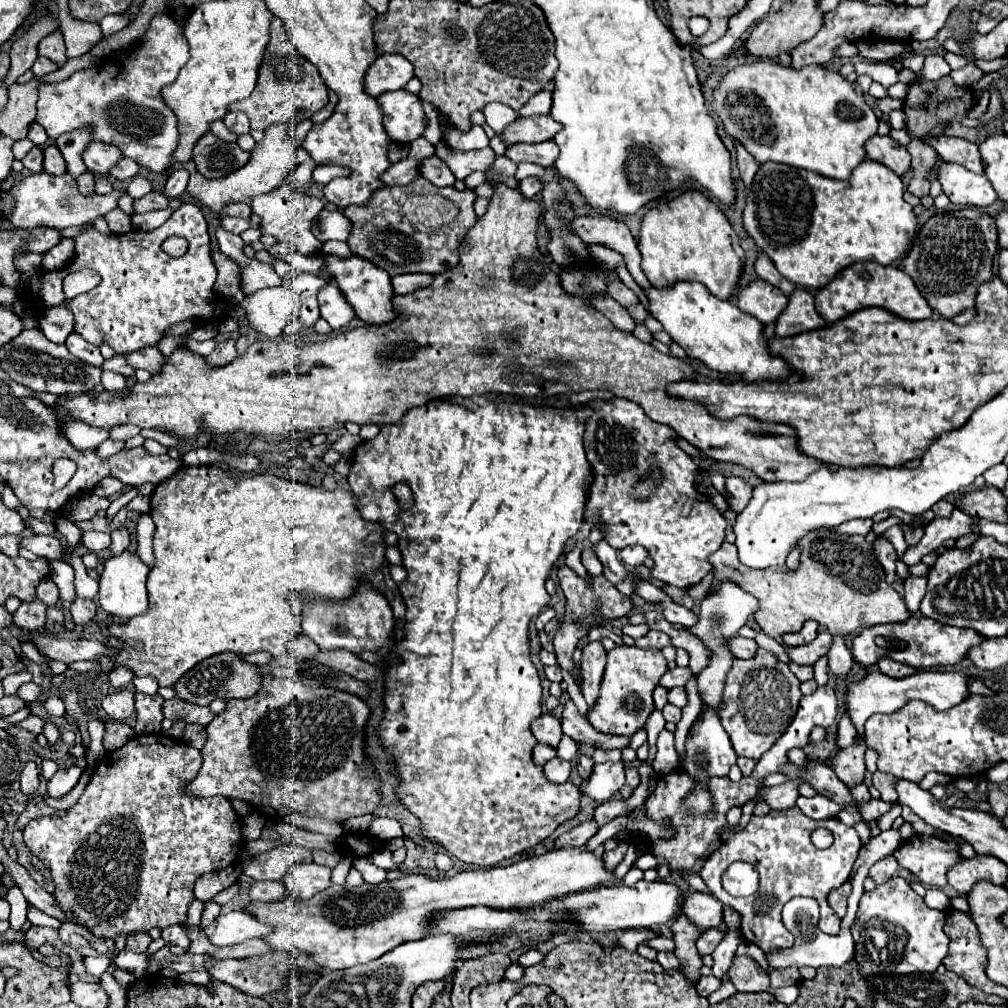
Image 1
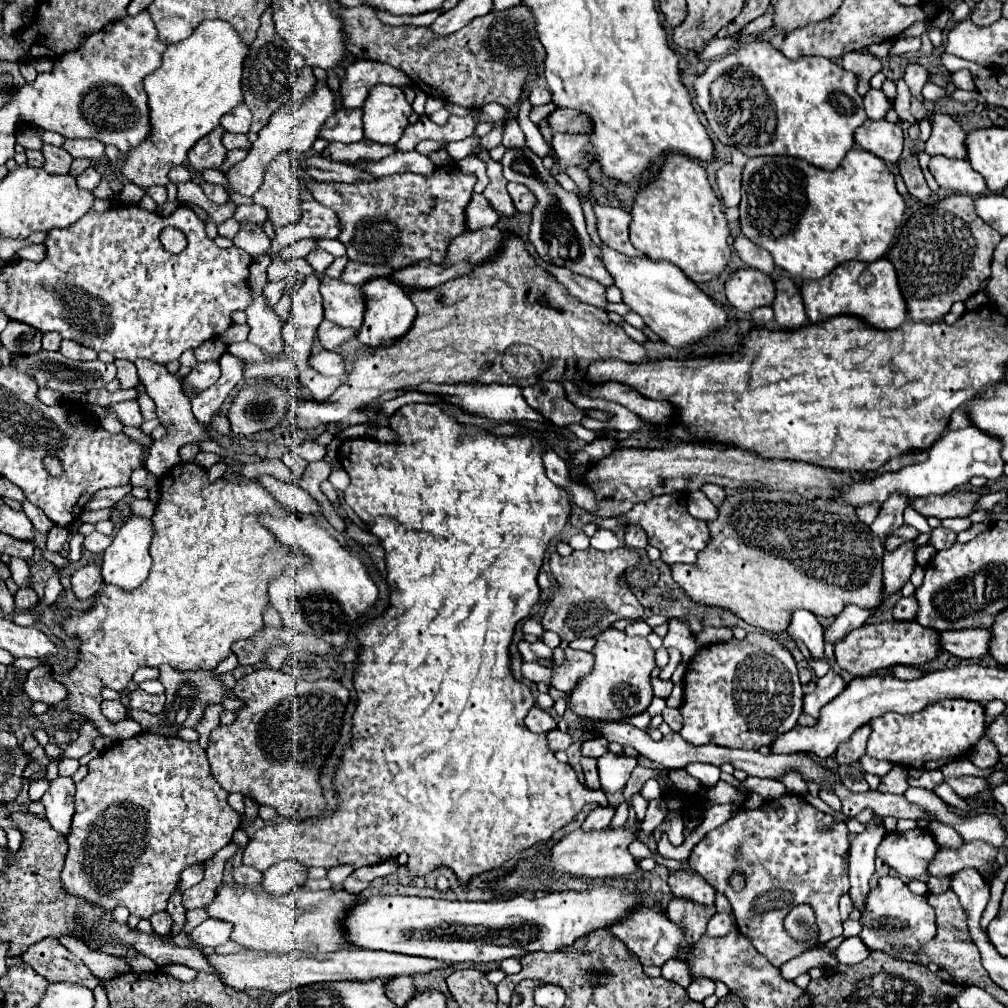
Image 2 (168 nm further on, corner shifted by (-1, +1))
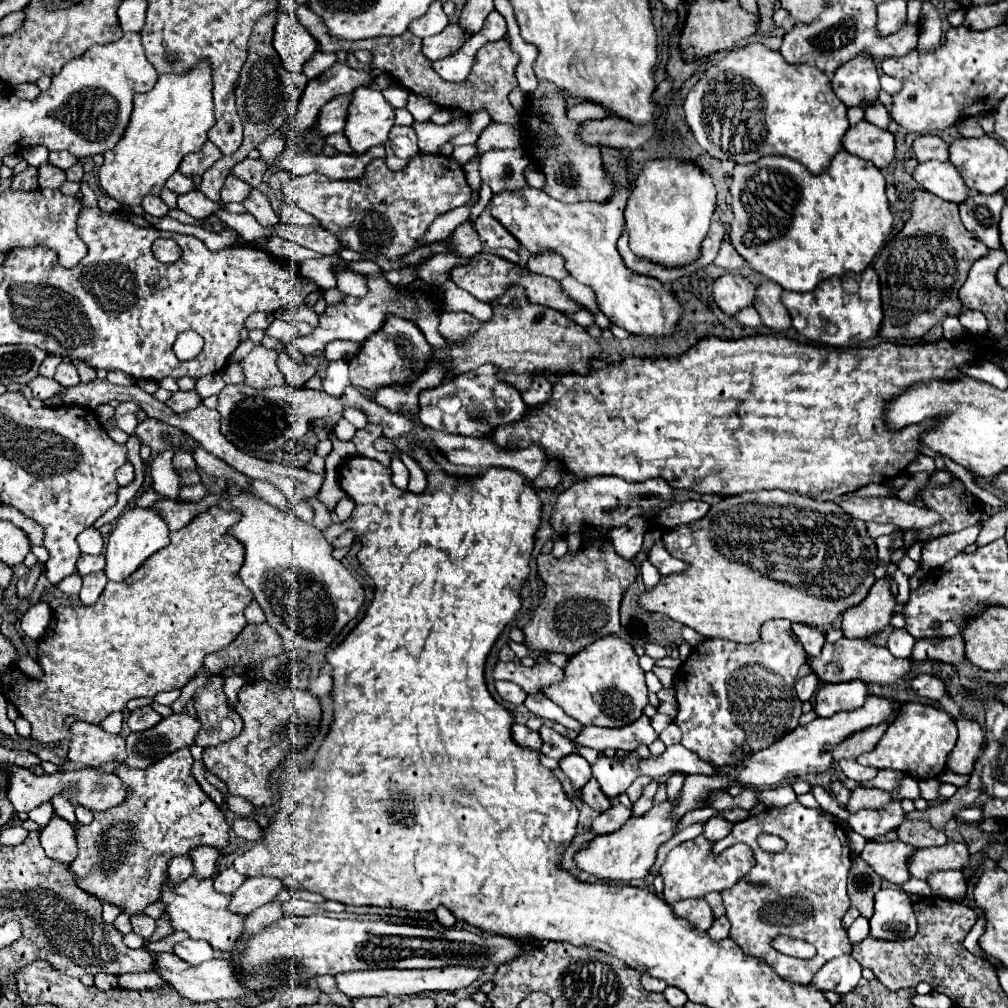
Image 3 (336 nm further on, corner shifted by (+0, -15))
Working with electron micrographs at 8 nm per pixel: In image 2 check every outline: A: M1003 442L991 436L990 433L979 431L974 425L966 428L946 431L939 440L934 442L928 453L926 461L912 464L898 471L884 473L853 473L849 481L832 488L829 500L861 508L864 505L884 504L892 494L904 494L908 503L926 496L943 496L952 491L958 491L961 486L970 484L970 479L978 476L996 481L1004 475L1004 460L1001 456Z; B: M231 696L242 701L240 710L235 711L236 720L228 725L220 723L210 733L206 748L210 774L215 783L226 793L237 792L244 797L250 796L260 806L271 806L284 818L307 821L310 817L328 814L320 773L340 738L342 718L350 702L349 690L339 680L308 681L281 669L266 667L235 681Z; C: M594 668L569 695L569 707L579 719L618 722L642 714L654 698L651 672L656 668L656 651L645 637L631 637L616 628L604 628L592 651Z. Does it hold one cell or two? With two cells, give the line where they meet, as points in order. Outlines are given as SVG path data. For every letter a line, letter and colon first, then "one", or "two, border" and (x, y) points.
A: one
B: one
C: one

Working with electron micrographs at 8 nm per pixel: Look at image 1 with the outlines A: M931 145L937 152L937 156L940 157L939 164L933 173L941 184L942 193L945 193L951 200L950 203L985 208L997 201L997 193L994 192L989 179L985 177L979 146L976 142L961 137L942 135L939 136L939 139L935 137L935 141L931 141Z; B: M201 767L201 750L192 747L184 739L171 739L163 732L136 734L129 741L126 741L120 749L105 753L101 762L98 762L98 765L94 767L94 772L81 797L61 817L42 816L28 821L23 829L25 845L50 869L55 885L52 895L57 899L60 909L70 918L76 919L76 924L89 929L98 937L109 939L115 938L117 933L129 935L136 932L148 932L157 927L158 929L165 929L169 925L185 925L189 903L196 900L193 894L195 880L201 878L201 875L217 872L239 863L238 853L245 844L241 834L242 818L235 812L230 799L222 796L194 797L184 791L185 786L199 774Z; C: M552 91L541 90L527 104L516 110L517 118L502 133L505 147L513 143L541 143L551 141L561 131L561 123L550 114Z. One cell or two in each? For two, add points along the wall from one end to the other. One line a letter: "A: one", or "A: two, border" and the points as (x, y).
A: two, border (940, 161), (959, 162), (970, 170), (983, 174)
B: one
C: two, border (549, 114), (535, 114), (518, 118)

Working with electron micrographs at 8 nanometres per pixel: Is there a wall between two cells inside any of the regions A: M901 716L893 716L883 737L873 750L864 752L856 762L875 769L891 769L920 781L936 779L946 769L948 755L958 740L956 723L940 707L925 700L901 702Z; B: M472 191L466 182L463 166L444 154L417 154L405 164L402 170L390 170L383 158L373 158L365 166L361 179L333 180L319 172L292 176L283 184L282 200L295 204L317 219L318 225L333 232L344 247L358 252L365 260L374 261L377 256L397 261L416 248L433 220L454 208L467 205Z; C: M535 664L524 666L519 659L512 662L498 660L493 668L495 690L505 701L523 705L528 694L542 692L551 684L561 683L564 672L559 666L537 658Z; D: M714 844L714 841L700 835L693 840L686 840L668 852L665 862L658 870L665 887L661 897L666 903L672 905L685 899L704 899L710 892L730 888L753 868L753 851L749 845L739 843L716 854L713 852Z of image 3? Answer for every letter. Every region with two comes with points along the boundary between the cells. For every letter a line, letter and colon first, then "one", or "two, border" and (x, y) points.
A: one
B: one
C: two, border (495, 681), (512, 681), (527, 695)
D: one

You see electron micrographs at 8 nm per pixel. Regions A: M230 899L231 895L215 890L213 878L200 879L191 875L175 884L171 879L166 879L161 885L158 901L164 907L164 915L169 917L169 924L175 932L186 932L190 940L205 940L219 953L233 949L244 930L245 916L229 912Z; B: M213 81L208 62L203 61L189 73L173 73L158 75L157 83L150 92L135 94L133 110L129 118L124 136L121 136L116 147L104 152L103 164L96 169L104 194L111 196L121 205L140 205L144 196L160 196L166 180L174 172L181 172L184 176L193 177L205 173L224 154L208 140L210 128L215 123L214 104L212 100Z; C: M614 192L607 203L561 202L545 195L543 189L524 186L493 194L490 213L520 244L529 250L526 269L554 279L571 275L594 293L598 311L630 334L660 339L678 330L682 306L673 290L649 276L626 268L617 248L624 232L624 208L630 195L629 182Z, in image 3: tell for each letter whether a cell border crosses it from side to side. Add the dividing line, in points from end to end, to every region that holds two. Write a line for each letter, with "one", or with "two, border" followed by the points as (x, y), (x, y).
A: one
B: two, border (207, 138), (198, 150), (188, 153), (180, 161), (178, 170)
C: two, border (527, 256), (548, 252), (555, 253), (563, 261), (565, 271), (568, 274)

